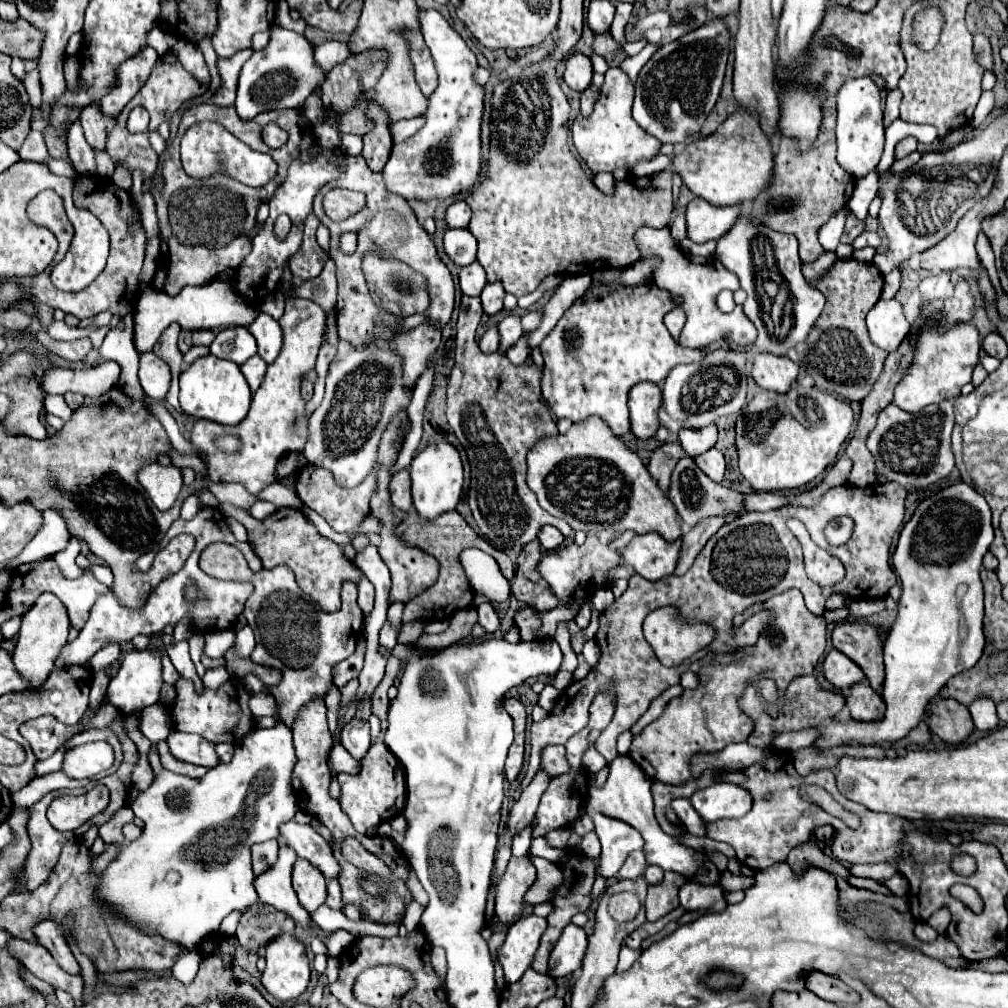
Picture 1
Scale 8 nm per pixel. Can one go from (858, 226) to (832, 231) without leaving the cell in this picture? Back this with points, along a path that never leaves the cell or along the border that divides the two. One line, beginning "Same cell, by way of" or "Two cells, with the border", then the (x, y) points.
Two cells, with the border (841, 242), (841, 238), (844, 234), (844, 229), (847, 223), (847, 218), (849, 217), (849, 214), (851, 212)

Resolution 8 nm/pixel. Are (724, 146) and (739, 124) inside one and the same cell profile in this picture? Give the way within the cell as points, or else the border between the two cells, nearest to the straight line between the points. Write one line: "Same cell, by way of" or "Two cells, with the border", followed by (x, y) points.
Same cell, by way of (735, 136)

